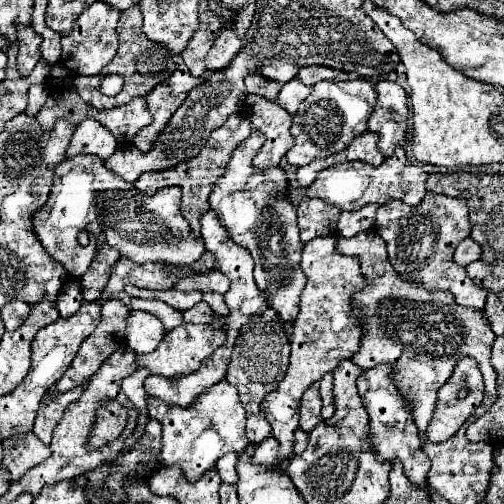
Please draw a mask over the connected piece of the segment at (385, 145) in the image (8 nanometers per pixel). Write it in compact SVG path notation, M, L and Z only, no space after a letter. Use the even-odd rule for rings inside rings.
M394 81L374 83L376 105L368 119L368 129L378 133L378 149L384 157L390 157L398 145L406 145L408 105L406 91Z

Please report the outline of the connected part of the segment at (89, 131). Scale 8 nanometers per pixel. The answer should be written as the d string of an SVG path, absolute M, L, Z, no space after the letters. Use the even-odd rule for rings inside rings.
M84 119L80 125L76 125L66 157L96 155L106 161L116 151L116 147L118 143L112 139L112 135L108 135L106 127L100 127L100 123L94 119Z

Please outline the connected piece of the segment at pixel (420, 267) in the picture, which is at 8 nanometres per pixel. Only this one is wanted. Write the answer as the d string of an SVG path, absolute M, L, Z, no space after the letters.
M428 193L416 207L408 207L400 201L390 201L378 209L376 233L386 241L388 261L402 279L412 281L428 291L450 291L456 303L484 309L486 291L476 287L472 279L468 279L464 267L452 261L454 247L470 235L468 205L464 199Z

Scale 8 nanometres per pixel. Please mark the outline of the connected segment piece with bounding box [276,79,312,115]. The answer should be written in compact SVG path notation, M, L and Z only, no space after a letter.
M292 79L286 85L282 85L276 103L282 109L286 109L290 115L294 115L298 111L298 105L310 95L310 91L312 91L312 87L304 87L298 79Z

